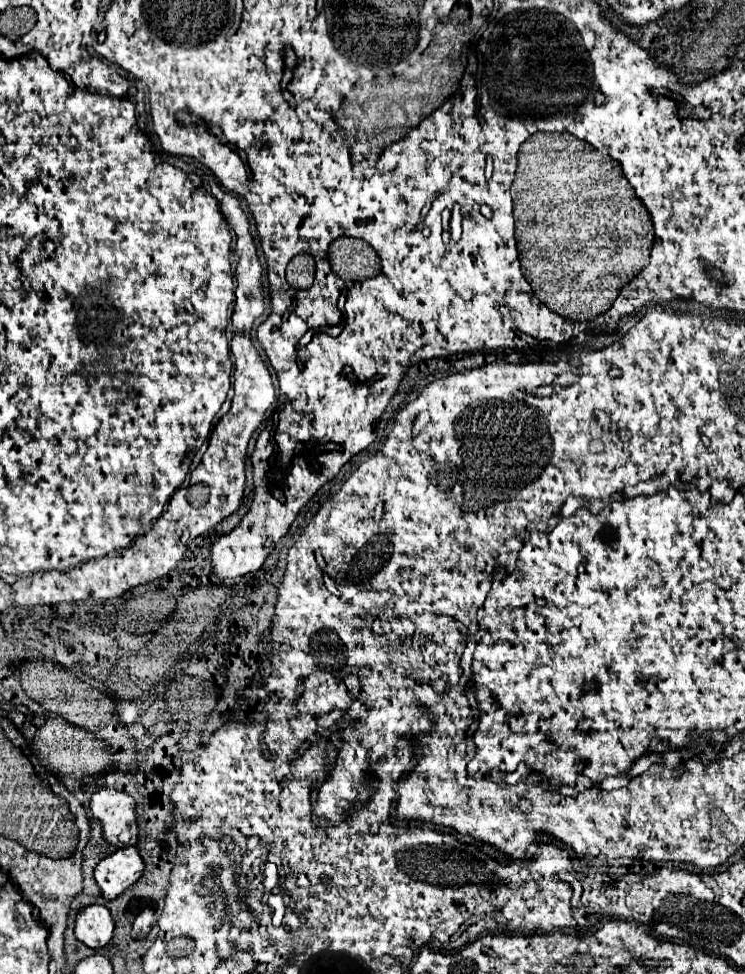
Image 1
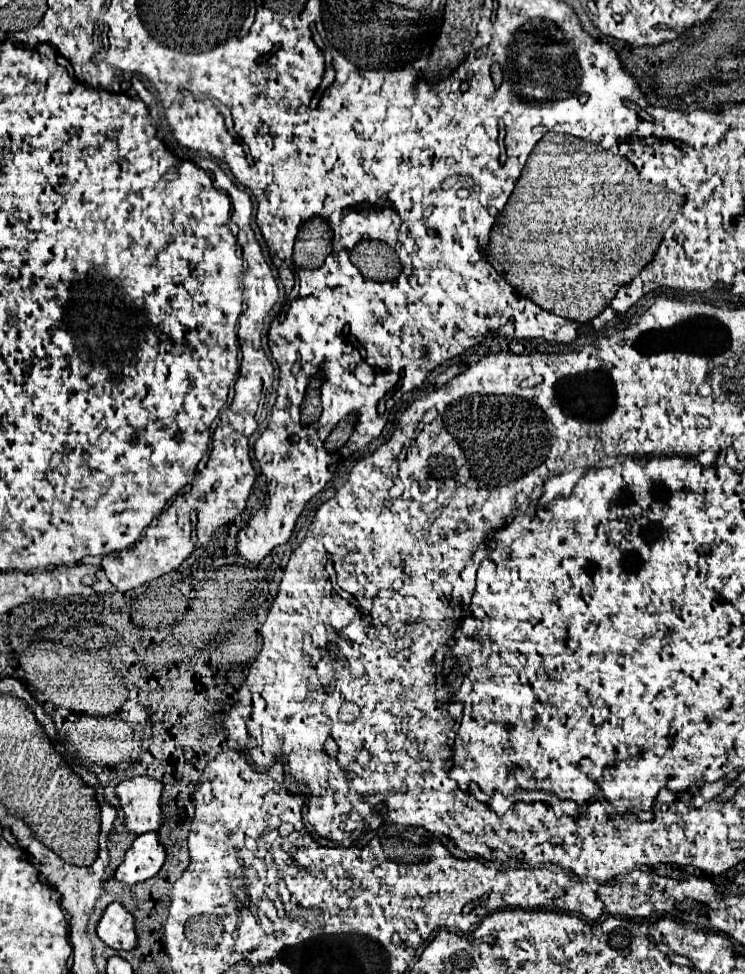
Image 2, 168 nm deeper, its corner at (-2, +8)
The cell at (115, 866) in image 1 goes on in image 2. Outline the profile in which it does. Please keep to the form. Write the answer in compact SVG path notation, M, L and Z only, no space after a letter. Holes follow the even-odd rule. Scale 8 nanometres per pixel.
M155 831L143 833L135 839L133 847L125 853L123 863L117 867L115 879L123 883L141 883L159 873L165 863L165 849L159 845Z

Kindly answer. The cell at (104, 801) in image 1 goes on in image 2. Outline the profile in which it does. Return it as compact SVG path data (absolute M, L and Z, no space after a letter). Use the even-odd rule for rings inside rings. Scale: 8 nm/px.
M133 777L117 785L117 795L123 801L125 825L133 833L147 833L159 829L163 823L161 795L163 783L151 777Z

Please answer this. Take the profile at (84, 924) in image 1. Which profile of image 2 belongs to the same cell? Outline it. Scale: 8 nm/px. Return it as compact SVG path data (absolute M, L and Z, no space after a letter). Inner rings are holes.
M111 903L99 921L97 935L117 951L133 951L137 947L135 917L121 903Z

